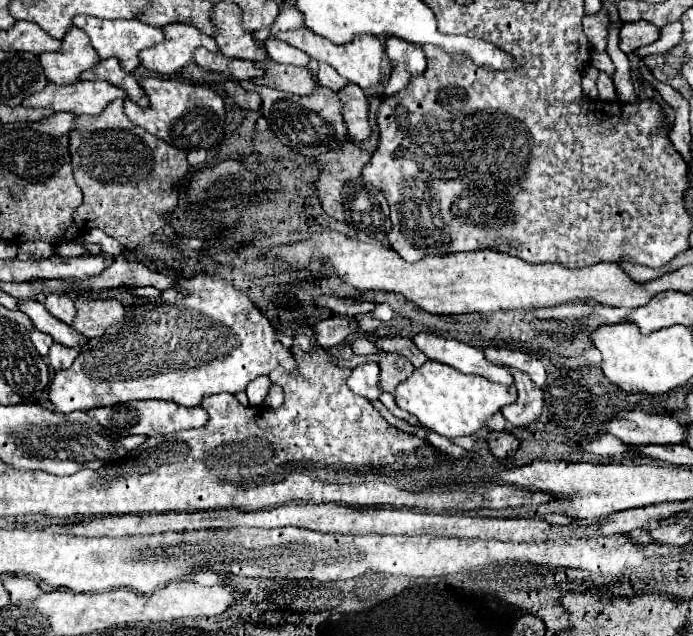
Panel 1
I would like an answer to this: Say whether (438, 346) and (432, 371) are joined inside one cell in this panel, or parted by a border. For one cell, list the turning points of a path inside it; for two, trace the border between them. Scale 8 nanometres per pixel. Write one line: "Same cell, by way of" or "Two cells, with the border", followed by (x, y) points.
Two cells, with the border (431, 360), (449, 365), (462, 373), (479, 375), (488, 379), (488, 381), (511, 387)

